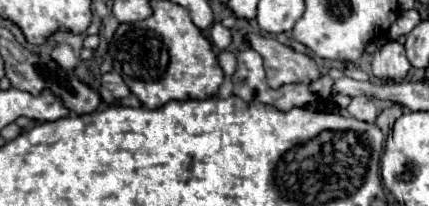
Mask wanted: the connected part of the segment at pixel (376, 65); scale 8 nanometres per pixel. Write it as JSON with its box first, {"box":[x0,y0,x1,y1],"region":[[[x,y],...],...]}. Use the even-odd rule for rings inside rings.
{"box":[373,40,411,80],"region":[[[389,40],[381,48],[373,52],[373,74],[377,78],[391,78],[391,80],[401,80],[407,76],[411,64],[405,56],[405,46],[399,44],[397,40]]]}

